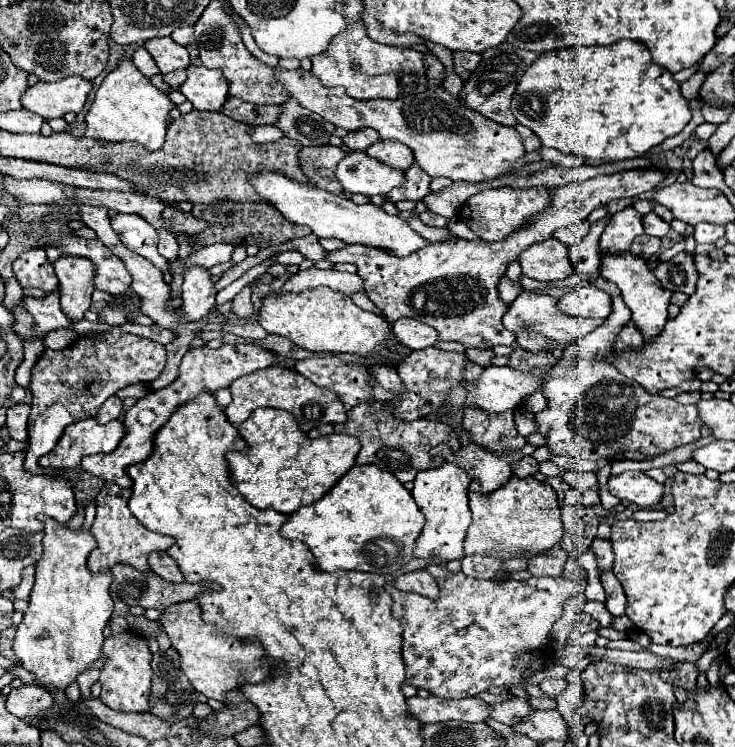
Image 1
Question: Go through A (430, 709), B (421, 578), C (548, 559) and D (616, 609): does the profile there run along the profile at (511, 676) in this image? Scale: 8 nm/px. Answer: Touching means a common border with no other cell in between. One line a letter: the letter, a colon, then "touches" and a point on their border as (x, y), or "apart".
A: touches (452, 698)
B: touches (418, 592)
C: touches (545, 576)
D: apart

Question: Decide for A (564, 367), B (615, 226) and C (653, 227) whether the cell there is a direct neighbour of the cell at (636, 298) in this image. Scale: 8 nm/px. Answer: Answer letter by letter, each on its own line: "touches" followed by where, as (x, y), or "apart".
A: touches (626, 307)
B: touches (615, 252)
C: apart

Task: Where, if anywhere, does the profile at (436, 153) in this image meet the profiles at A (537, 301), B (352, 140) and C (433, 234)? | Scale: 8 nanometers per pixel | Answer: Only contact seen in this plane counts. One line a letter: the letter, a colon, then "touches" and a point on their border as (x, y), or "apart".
A: apart
B: touches (368, 127)
C: apart

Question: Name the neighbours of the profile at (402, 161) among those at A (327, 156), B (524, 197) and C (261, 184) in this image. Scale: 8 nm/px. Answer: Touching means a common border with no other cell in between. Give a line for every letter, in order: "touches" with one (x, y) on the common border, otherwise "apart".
A: apart
B: apart
C: apart

